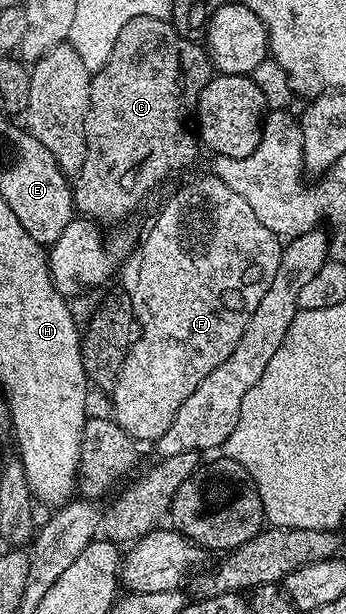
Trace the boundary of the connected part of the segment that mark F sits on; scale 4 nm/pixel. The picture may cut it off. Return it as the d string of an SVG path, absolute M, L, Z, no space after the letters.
M205 173L169 197L138 247L140 264L136 267L136 280L130 286L138 334L118 373L116 387L110 392L111 414L129 440L160 439L170 429L170 421L174 421L174 413L182 409L186 397L234 353L246 321L250 321L268 283L278 273L281 250L281 236L266 229L243 197L238 197L230 185L211 173Z

